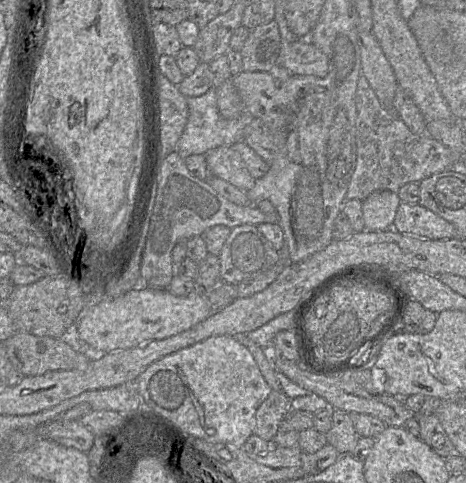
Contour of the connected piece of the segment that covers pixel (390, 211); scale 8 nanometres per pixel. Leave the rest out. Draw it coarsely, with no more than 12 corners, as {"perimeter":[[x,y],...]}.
{"perimeter":[[389,190],[362,201],[365,230],[393,227],[401,200]]}

